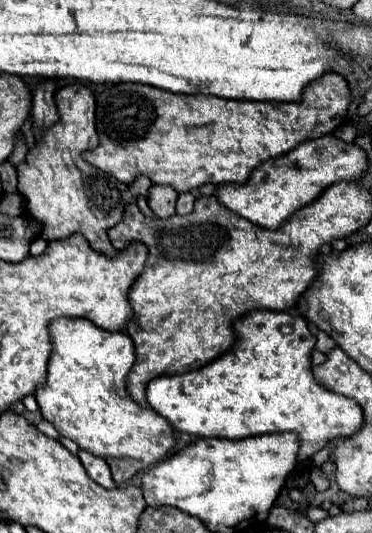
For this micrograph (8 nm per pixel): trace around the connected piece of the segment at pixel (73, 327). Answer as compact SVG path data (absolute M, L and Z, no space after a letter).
M55 319L49 329L53 337L53 351L47 365L47 383L35 391L35 399L43 417L53 423L57 433L105 459L111 467L115 483L127 481L137 471L143 471L167 457L175 447L173 427L151 407L147 409L137 405L127 391L127 375L135 363L135 345L131 337L125 333L105 331L87 319Z

